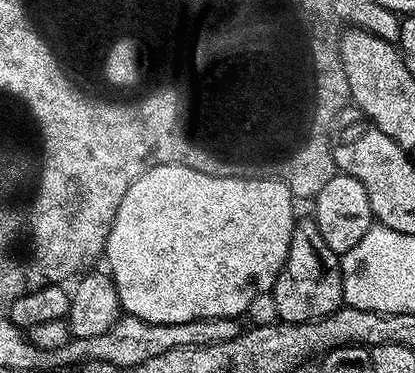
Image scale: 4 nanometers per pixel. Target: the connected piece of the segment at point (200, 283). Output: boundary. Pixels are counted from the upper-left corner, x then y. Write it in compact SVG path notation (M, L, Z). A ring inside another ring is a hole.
M152 164L145 167L144 171L140 173L140 177L136 179L134 185L134 196L136 192L136 216L124 216L125 214L117 214L114 218L114 222L110 226L110 234L106 238L104 243L104 250L102 253L103 259L108 259L108 268L106 267L107 275L111 276L114 286L116 287L116 293L120 299L121 309L127 315L137 316L140 319L144 319L148 323L156 324L170 324L170 323L188 323L194 319L226 319L228 317L240 318L244 311L255 302L256 296L271 293L273 284L276 283L278 274L284 269L284 263L286 262L286 254L290 250L290 238L292 237L292 230L296 227L298 219L297 213L292 213L292 203L294 203L294 197L290 189L285 186L281 180L275 178L241 178L238 176L211 176L210 174L202 174L198 170L194 170L190 166L182 166L181 164Z

